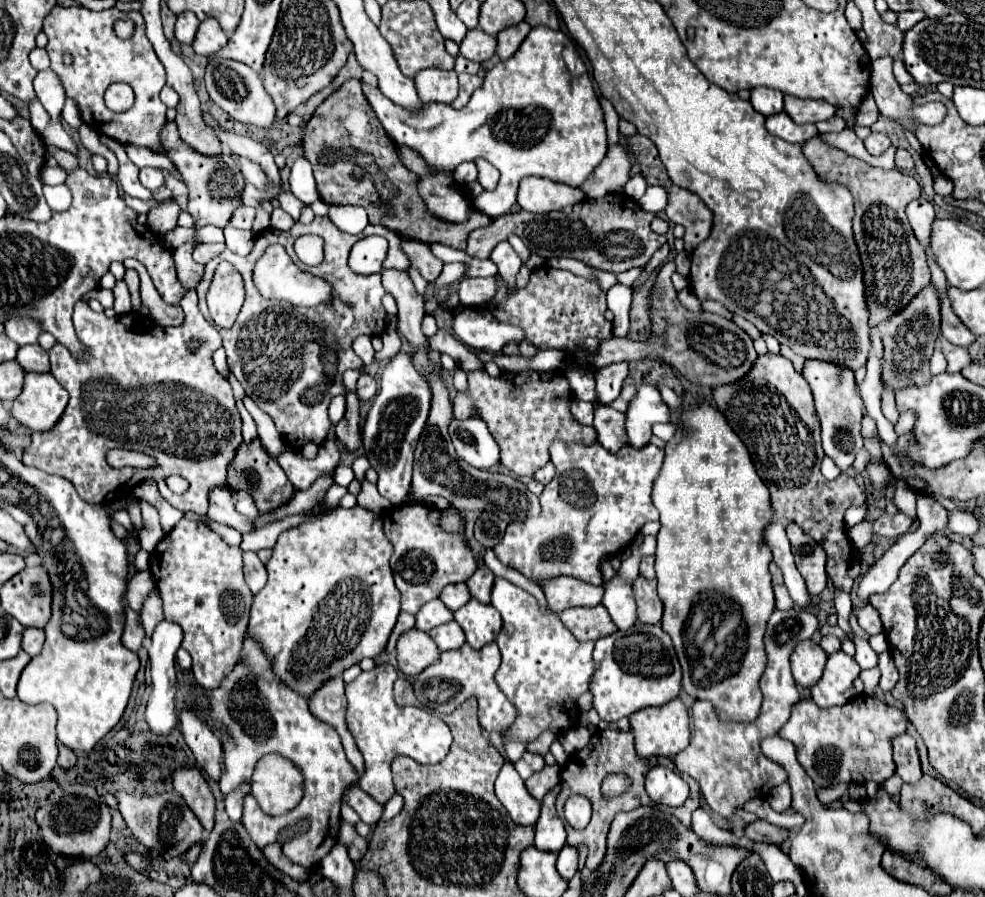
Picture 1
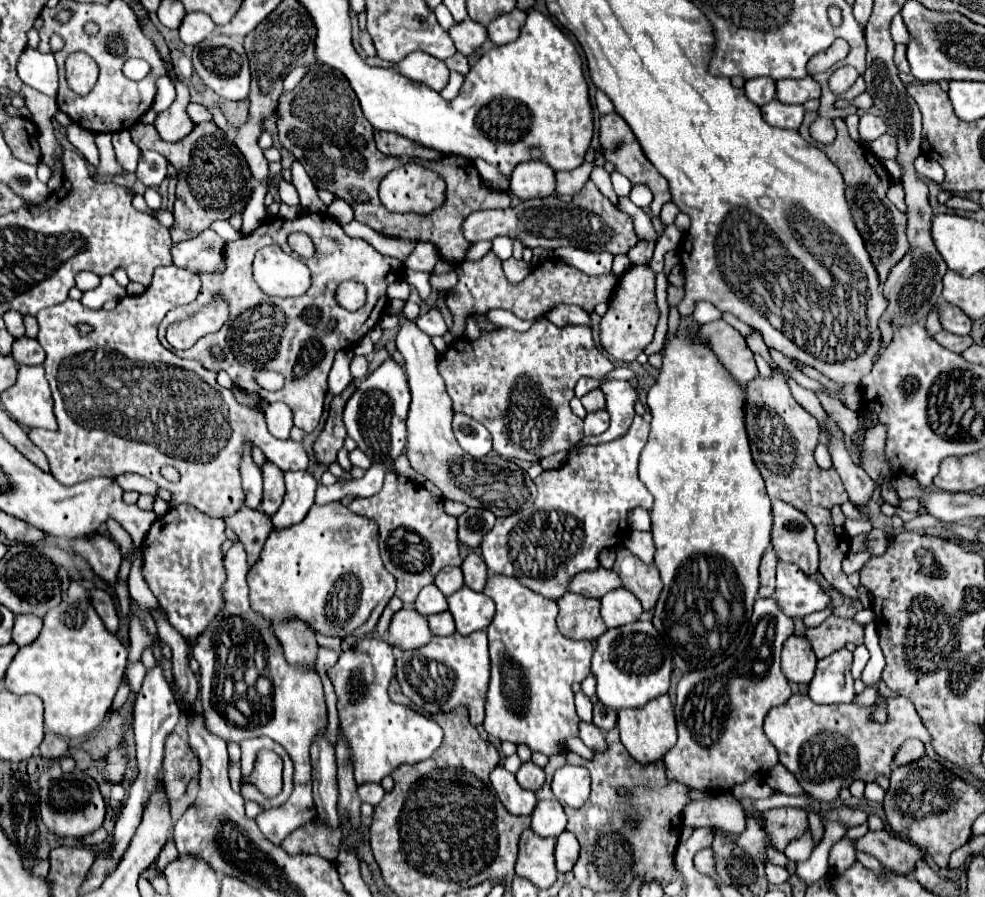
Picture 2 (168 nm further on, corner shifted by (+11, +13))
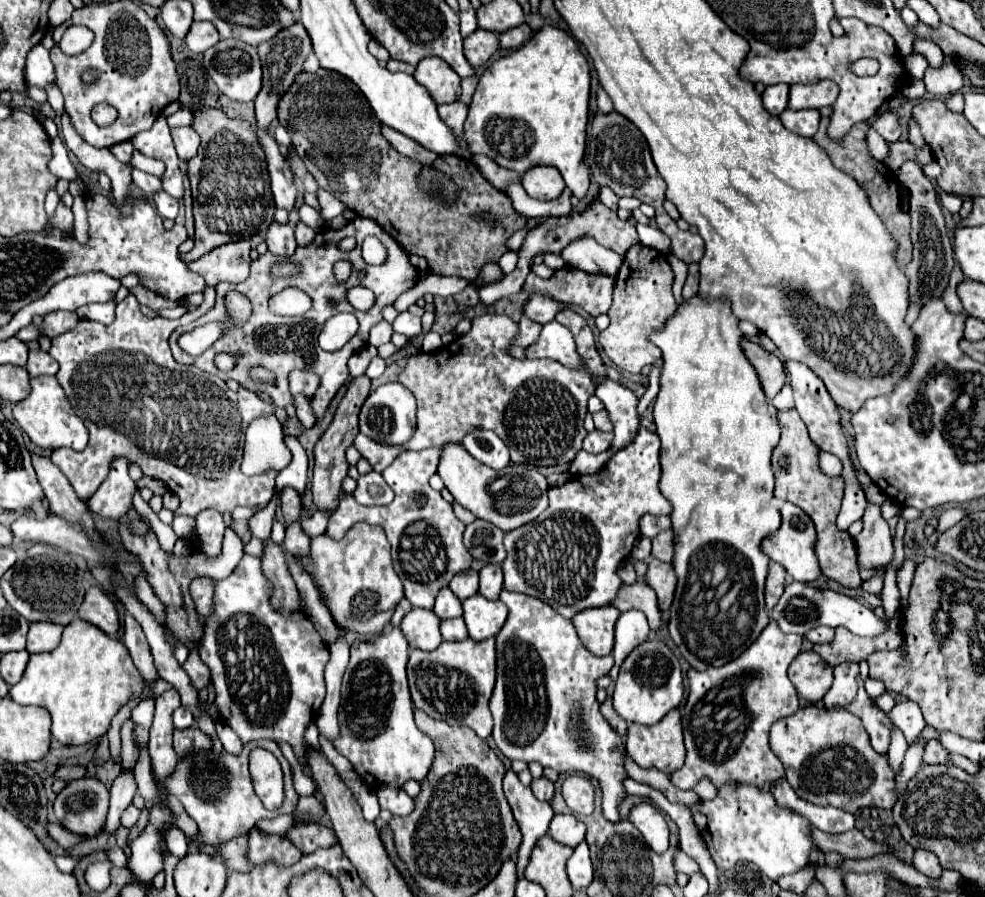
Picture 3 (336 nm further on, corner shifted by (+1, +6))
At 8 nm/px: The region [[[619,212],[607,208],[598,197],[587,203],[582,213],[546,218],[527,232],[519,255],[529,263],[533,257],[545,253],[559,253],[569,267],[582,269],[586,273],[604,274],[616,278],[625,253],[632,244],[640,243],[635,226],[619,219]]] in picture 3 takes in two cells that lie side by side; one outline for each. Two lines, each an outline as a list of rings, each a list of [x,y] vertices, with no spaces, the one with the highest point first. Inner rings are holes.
[[[595,197],[592,202],[587,203],[585,211],[582,213],[575,212],[559,218],[546,218],[536,227],[530,229],[524,238],[519,255],[521,259],[525,259],[525,262],[529,263],[536,255],[545,253],[560,254],[561,250],[571,242],[575,242],[576,239],[584,236],[590,236],[595,238],[598,244],[624,257],[632,244],[640,242],[635,226],[629,223],[628,220],[619,219],[619,214],[619,212],[615,213],[615,211],[607,208],[598,197]]]
[[[584,236],[571,242],[561,250],[560,255],[569,267],[614,278],[624,259],[618,253],[598,244],[598,241],[590,236]]]

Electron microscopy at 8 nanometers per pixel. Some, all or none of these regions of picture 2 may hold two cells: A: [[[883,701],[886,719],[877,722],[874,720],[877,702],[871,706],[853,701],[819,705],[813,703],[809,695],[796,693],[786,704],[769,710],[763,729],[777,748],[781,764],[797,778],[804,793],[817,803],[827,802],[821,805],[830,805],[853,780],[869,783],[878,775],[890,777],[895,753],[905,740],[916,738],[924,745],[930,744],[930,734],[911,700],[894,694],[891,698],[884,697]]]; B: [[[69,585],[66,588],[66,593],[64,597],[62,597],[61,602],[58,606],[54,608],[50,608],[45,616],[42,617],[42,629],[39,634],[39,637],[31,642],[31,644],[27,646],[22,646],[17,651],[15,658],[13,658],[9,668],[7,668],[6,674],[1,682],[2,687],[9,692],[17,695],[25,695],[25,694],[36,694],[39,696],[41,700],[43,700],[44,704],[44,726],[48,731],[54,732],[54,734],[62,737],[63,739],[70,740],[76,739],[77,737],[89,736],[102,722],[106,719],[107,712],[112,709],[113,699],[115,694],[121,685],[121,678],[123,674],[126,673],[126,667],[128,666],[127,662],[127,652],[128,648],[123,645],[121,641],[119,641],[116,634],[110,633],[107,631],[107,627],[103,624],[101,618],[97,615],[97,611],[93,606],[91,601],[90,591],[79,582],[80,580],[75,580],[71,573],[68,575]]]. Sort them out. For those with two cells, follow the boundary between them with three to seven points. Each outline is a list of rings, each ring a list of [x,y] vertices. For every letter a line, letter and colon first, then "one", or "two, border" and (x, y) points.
A: one
B: one

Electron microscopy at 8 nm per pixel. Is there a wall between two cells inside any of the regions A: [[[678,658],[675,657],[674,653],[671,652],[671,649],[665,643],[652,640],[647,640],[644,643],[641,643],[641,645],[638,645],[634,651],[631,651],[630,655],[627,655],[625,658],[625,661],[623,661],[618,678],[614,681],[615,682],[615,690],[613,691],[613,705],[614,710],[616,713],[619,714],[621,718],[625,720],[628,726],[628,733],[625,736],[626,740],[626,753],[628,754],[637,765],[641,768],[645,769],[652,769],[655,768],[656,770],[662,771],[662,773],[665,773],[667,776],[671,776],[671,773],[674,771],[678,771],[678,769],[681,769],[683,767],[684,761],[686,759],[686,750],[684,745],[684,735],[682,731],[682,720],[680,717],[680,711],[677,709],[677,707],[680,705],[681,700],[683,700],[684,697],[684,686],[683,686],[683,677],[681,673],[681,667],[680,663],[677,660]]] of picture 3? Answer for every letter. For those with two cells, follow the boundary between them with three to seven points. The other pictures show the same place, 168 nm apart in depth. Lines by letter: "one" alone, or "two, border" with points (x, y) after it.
A: two, border (676, 708), (669, 710), (659, 722), (653, 725), (641, 725), (636, 722), (629, 724)

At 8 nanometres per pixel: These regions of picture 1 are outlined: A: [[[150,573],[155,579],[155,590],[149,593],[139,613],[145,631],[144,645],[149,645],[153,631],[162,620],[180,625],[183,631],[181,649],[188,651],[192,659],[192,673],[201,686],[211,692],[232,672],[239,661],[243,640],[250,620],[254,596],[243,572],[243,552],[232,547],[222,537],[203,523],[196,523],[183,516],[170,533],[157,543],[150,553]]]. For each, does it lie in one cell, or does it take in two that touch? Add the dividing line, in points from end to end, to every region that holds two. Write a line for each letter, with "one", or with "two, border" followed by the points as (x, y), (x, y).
A: two, border (156, 589), (160, 604), (164, 619)

